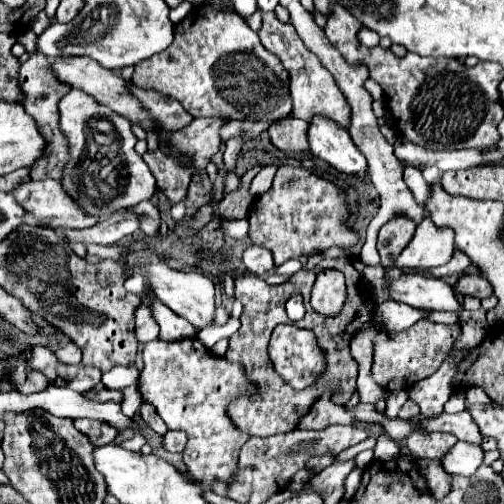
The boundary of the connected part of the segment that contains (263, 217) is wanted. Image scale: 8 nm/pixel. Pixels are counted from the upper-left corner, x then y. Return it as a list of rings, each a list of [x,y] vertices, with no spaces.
[[[279,165],[273,185],[267,193],[255,197],[249,211],[249,239],[253,245],[265,247],[275,257],[275,267],[289,259],[299,259],[303,267],[311,251],[327,251],[329,247],[353,247],[359,233],[347,225],[349,205],[341,187],[325,181],[301,167]]]

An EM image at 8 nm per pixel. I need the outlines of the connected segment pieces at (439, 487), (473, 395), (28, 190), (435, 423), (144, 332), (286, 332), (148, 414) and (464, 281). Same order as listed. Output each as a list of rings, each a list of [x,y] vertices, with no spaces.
[[[421,459],[421,465],[425,465],[425,473],[429,477],[429,489],[433,491],[433,495],[443,497],[443,493],[449,491],[449,475],[441,469],[441,463],[433,459]]]
[[[471,387],[471,389],[467,389],[467,409],[469,409],[473,403],[493,403],[493,401],[491,401],[491,397],[489,397],[483,389]]]
[[[55,179],[27,181],[17,185],[11,195],[15,201],[33,217],[41,219],[47,227],[65,227],[65,229],[85,229],[97,223],[95,217],[89,217],[79,209],[79,205],[69,199],[61,189],[61,183]]]
[[[461,411],[455,415],[441,413],[439,417],[431,417],[431,419],[419,415],[417,419],[421,421],[421,425],[427,433],[445,431],[445,433],[453,433],[459,441],[467,441],[467,443],[475,443],[475,445],[481,445],[481,441],[483,441],[481,431],[477,429],[477,425],[473,425],[473,417],[467,411]]]
[[[145,303],[139,305],[137,309],[137,327],[135,327],[135,337],[139,343],[147,343],[151,339],[157,339],[159,337],[159,325],[155,323],[155,319],[151,317],[151,311]]]
[[[277,325],[273,329],[267,351],[269,351],[269,359],[273,363],[273,369],[293,389],[305,389],[305,387],[313,385],[325,373],[325,351],[317,345],[317,337],[309,329],[299,329],[295,325]]]
[[[143,403],[139,413],[141,413],[141,419],[143,419],[155,433],[159,431],[159,435],[163,436],[168,431],[167,425],[162,419],[157,417],[157,413],[155,413],[155,409],[153,409],[153,405],[150,403]]]
[[[465,275],[455,283],[453,289],[461,295],[473,295],[473,297],[479,297],[479,299],[493,295],[489,281],[485,281],[485,277],[481,277],[481,275]]]

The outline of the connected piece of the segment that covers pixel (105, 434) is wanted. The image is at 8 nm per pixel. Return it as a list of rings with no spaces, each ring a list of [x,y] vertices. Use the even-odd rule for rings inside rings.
[[[75,419],[77,429],[85,433],[93,445],[107,445],[109,443],[109,425],[103,421],[91,421],[91,419]]]

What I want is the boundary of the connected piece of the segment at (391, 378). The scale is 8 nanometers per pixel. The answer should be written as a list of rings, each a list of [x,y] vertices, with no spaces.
[[[427,319],[417,321],[409,333],[389,333],[379,331],[373,339],[373,367],[371,375],[373,379],[385,389],[385,391],[403,391],[411,387],[413,383],[433,375],[445,359],[451,357],[453,345],[457,337],[461,335],[461,325],[437,325]]]

